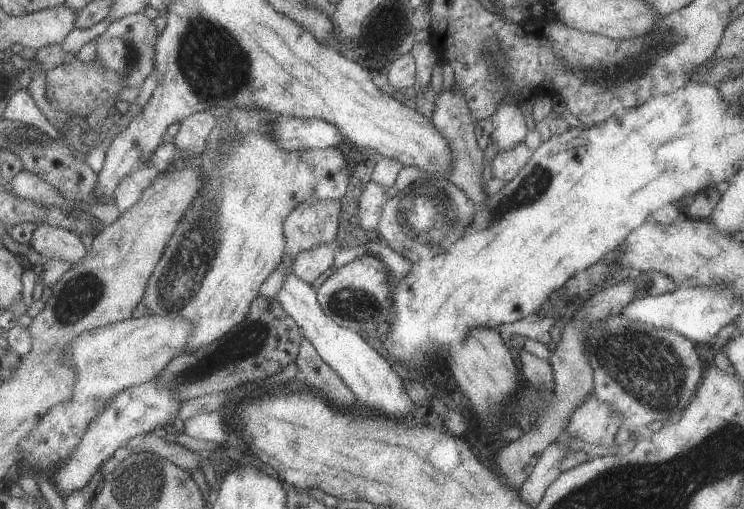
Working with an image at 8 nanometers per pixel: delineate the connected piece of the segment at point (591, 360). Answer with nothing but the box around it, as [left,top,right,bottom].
[584,312,705,446]

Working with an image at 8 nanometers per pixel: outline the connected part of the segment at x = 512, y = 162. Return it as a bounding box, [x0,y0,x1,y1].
[491,141,532,182]

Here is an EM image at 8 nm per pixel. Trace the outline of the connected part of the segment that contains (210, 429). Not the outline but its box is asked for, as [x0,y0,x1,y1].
[183,410,225,444]

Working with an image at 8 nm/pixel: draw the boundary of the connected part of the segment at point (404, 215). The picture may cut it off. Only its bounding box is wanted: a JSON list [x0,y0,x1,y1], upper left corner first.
[375,174,476,260]

